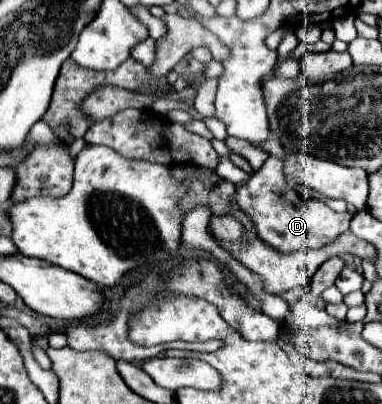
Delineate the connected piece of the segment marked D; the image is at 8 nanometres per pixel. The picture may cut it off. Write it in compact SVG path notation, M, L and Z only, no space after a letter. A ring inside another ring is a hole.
M271 157L263 163L259 171L255 171L247 181L237 185L235 191L237 207L251 219L257 235L265 245L271 245L279 253L295 253L299 249L321 249L323 245L335 241L349 229L351 215L335 213L323 201L303 199L297 191L289 189L283 177L283 161Z

